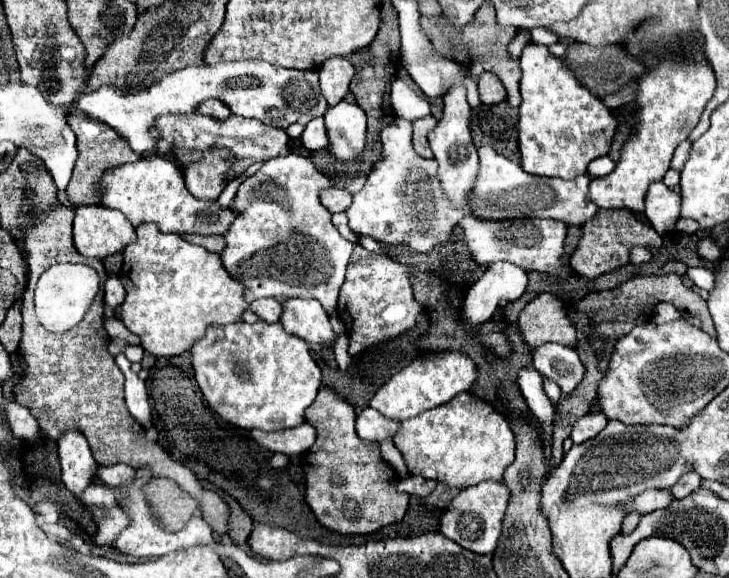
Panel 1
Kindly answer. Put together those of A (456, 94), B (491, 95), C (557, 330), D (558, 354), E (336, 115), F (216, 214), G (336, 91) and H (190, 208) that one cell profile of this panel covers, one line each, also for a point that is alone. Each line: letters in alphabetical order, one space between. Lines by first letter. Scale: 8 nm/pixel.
A
B
C
D
E
F H
G

